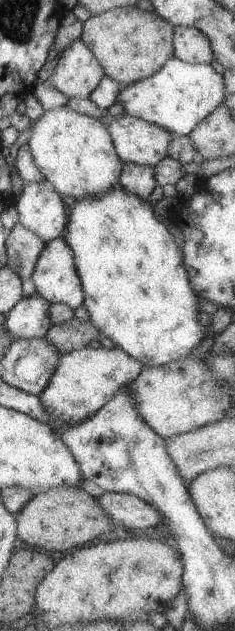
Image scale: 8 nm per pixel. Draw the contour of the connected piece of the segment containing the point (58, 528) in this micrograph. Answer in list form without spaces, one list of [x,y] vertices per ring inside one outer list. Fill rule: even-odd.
[[[57,487],[35,494],[16,515],[16,523],[19,545],[57,553],[101,539],[105,533],[108,534],[115,528],[113,521],[99,506],[98,499],[95,500],[83,489],[73,487]]]

